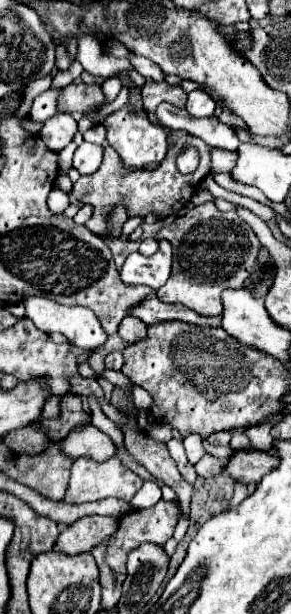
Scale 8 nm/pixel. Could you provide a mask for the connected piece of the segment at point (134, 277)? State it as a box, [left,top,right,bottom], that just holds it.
[121,240,171,290]

